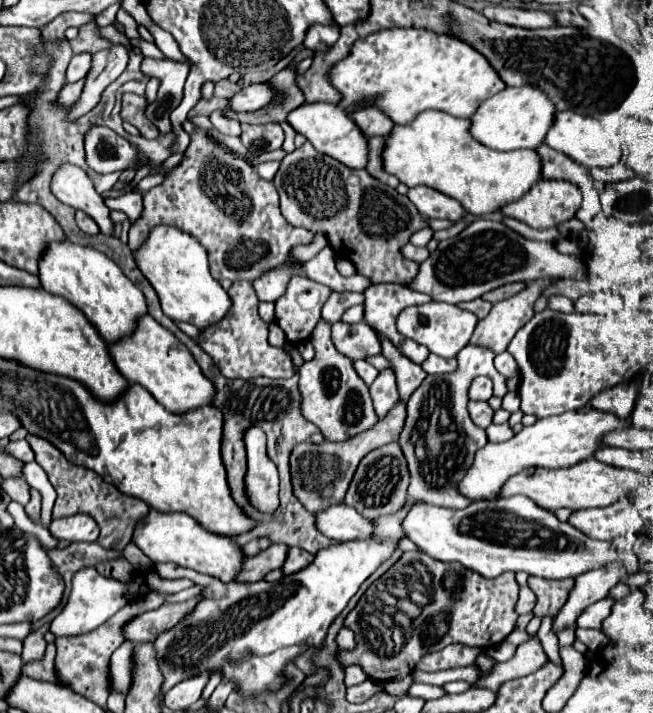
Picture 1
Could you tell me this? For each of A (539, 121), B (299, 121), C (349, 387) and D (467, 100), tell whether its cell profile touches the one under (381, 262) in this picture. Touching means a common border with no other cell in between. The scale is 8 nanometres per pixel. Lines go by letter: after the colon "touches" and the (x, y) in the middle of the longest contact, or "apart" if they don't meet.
A: apart
B: touches (333, 157)
C: apart
D: apart

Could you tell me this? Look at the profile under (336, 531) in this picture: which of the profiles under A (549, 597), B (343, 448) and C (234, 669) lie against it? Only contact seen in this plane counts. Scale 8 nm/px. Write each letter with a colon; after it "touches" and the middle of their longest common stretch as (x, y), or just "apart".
A: apart
B: touches (329, 507)
C: touches (363, 539)

